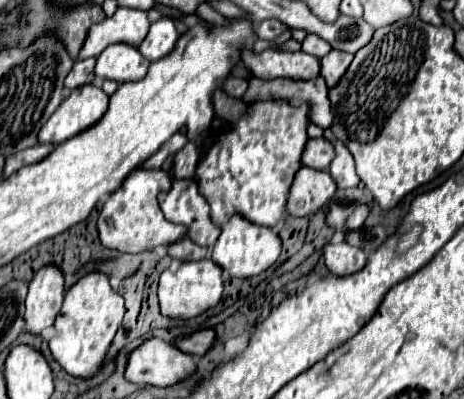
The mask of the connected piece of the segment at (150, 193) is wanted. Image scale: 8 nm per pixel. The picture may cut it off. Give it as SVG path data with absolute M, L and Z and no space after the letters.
M134 169L130 177L126 177L122 187L108 197L100 211L98 231L102 245L122 253L140 253L154 245L168 245L178 241L186 233L186 229L182 225L166 221L158 203L158 193L164 187L170 187L172 179L172 173L164 169Z

